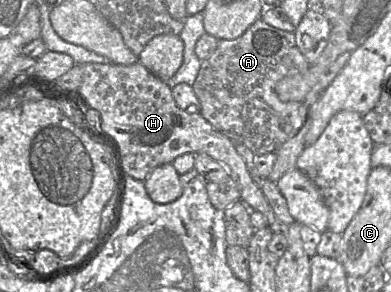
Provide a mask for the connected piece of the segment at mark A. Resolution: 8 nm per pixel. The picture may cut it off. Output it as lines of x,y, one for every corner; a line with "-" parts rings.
258,18
239,38
219,40
214,53
202,61
192,85
201,105
200,114
234,144
245,145
256,156
276,152
296,134
303,119
299,114
301,102
282,102
277,96
275,86
286,76
306,73
309,67
310,64
296,45
295,33
277,29

